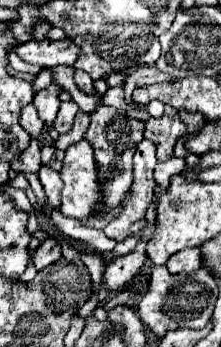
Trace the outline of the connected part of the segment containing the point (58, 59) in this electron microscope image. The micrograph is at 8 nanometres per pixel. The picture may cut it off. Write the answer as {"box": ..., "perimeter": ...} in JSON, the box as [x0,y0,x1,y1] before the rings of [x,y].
{"box":[17,39,79,67],"perimeter":[[[61,39],[61,41],[29,41],[17,47],[17,55],[33,65],[41,67],[55,67],[55,65],[73,65],[79,49],[73,41]]]}

